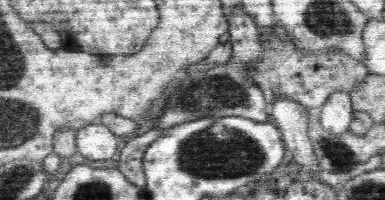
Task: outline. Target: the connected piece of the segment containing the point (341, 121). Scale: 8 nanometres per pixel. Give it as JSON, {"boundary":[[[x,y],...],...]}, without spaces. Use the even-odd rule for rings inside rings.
{"boundary":[[[341,90],[334,91],[319,110],[319,122],[329,134],[339,135],[349,132],[354,110],[350,94]]]}

